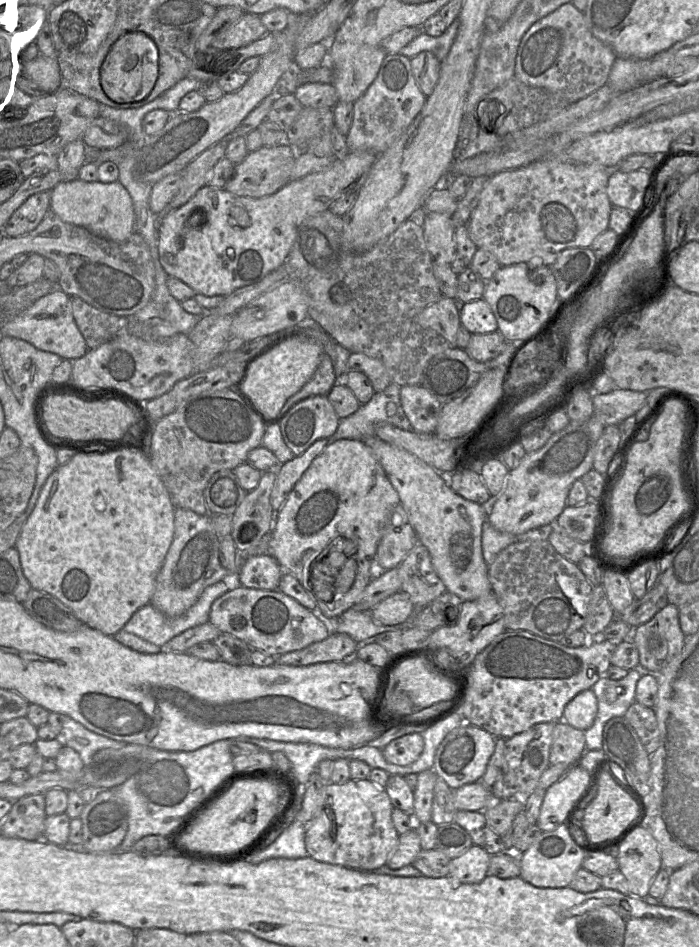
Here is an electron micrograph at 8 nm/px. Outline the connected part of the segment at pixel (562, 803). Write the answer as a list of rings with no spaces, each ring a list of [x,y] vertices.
[[[579,765],[546,789],[536,825],[550,832],[562,825],[567,811],[588,782],[589,772]]]

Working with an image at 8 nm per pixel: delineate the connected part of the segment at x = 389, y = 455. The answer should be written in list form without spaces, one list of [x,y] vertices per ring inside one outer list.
[[[377,436],[363,441],[381,463],[391,484],[399,494],[408,519],[418,537],[431,556],[432,565],[446,587],[446,591],[457,595],[463,602],[473,601],[492,591],[488,578],[488,566],[482,554],[482,527],[487,520],[488,505],[480,505],[457,494],[449,485],[446,475],[440,474],[432,466],[416,455],[391,445]]]

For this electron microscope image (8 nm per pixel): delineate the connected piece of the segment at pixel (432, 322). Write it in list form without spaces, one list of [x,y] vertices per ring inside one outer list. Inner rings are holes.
[[[442,296],[437,302],[425,307],[417,315],[417,323],[424,328],[435,330],[446,338],[452,347],[457,347],[457,332],[461,321],[454,298]]]

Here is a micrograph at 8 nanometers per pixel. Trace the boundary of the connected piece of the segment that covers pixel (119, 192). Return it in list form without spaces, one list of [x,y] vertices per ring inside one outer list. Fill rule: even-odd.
[[[78,178],[61,181],[49,192],[49,209],[62,221],[83,227],[91,233],[115,242],[125,242],[135,232],[132,198],[119,182],[86,182]]]

